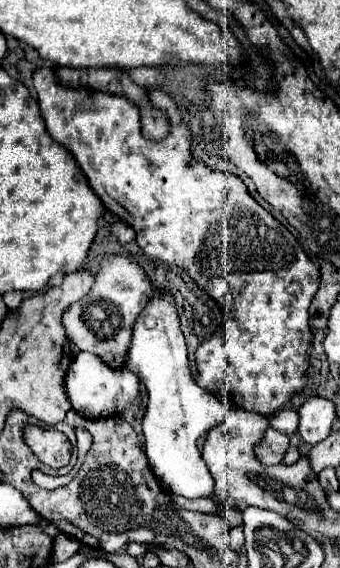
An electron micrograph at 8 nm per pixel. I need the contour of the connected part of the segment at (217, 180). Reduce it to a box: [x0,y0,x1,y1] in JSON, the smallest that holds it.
[33,69,319,417]

